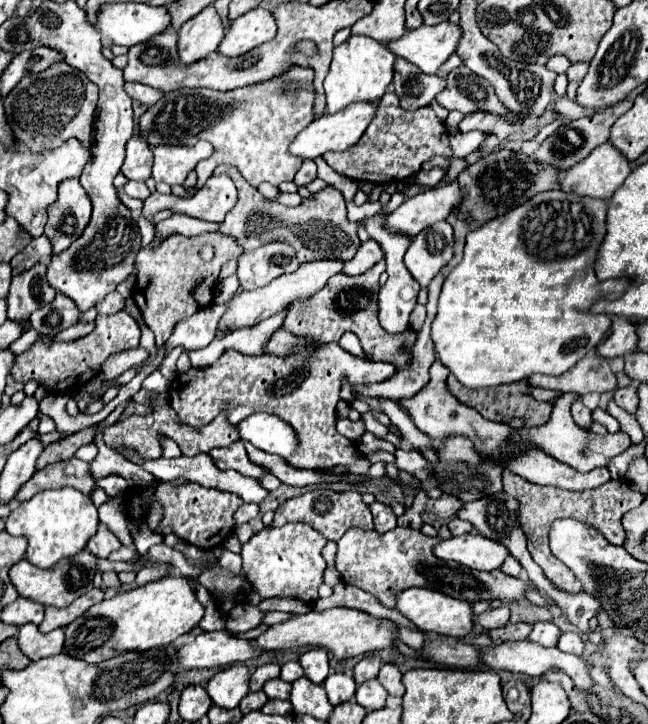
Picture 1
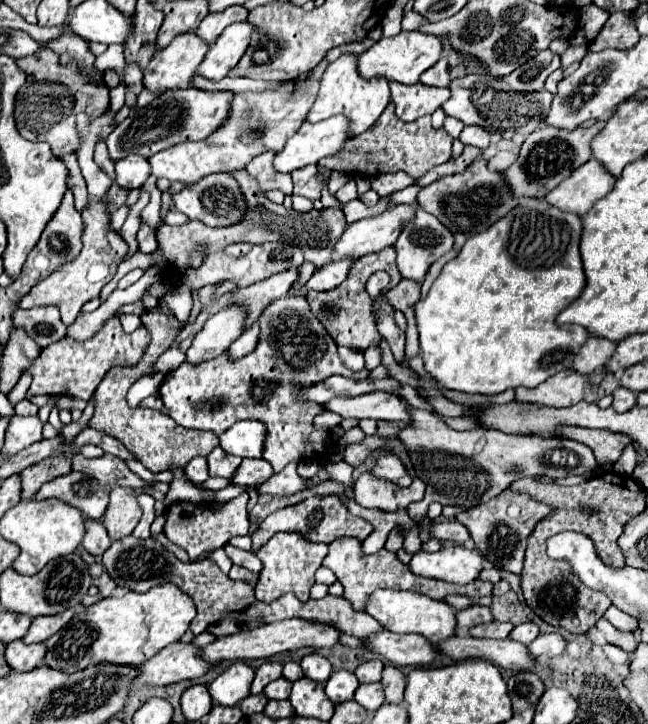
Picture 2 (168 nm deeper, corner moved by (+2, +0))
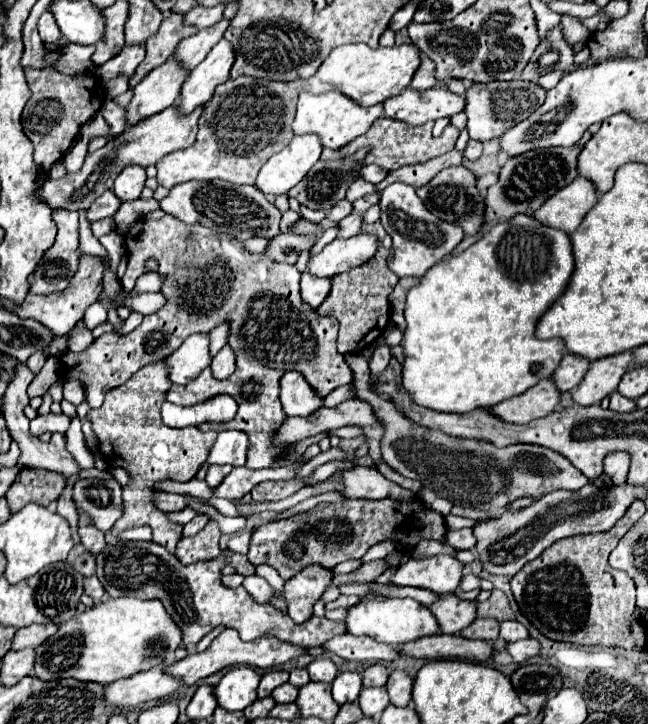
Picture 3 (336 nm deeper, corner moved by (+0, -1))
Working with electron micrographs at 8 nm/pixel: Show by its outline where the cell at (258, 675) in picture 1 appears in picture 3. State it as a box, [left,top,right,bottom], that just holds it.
[258,670,288,698]

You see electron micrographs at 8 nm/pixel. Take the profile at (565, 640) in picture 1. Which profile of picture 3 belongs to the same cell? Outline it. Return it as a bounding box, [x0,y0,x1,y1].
[506,638,540,664]

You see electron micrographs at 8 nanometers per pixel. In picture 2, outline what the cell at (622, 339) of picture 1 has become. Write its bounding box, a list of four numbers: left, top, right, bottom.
[574,337,616,375]

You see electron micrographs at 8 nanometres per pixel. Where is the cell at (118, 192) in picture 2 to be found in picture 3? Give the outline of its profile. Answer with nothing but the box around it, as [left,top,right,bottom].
[86,190,122,222]

